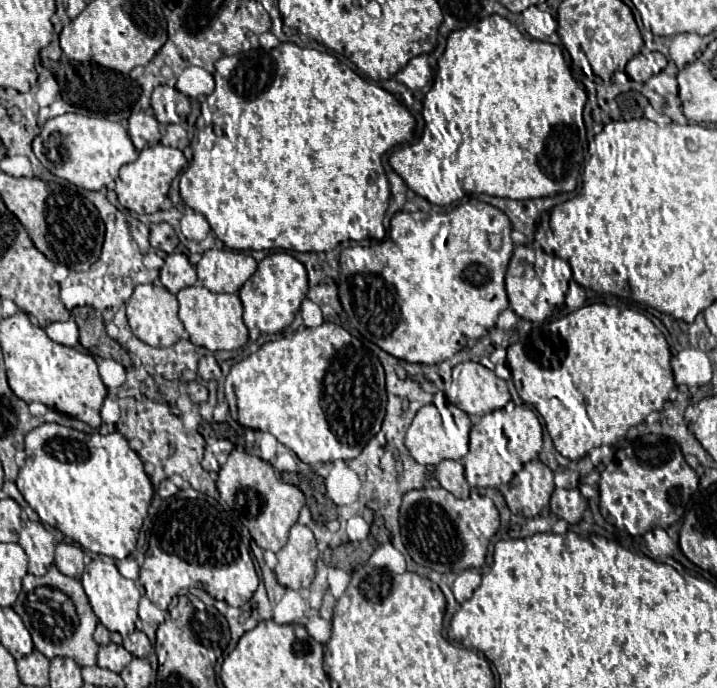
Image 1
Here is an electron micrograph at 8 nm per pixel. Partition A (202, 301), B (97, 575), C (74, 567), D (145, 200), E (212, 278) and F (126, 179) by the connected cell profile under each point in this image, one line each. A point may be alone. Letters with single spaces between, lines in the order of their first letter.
A
B
C
D F
E

